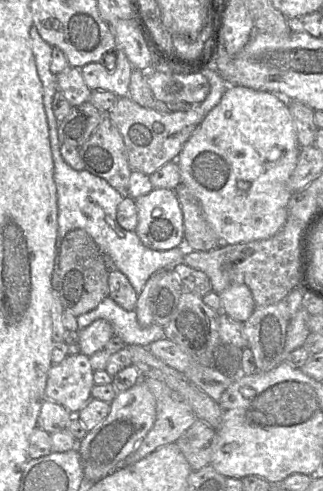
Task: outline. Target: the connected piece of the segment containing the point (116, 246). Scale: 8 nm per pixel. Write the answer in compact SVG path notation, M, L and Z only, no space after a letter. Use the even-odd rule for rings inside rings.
M34 25L30 29L30 38L37 72L43 85L43 102L48 120L50 145L54 162L54 181L57 188L58 236L51 276L52 288L57 291L62 241L68 232L81 228L92 236L109 263L127 276L135 292L140 295L152 274L157 271L171 270L175 265L183 263L187 249L184 245L170 250L147 248L135 231L125 230L117 221L118 205L124 197L105 179L90 173L86 169L77 171L65 162L61 155L61 144L58 138L59 122L53 112L53 99L58 90L56 75L50 70L53 47L42 39Z

